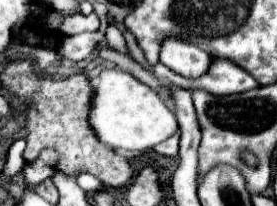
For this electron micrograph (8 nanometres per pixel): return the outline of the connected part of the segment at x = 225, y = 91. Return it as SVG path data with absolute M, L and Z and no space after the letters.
M214 58L210 64L210 70L198 80L182 78L160 62L154 66L154 74L160 80L166 80L174 86L182 86L184 90L190 90L190 92L192 90L206 90L208 94L214 94L214 96L242 94L242 92L258 86L258 82L246 70L242 70L240 66L236 66L234 62L224 60L224 58Z

